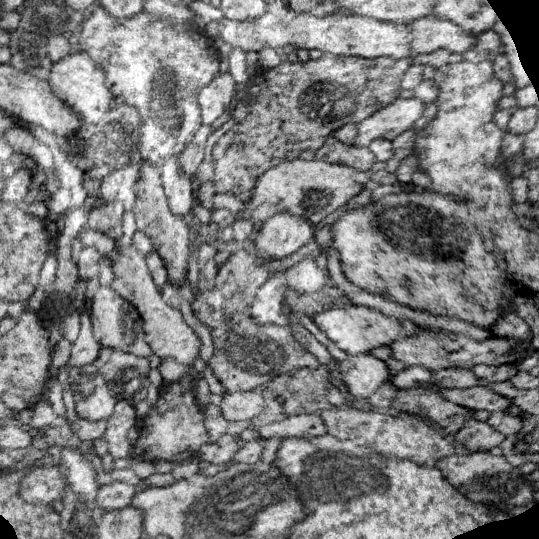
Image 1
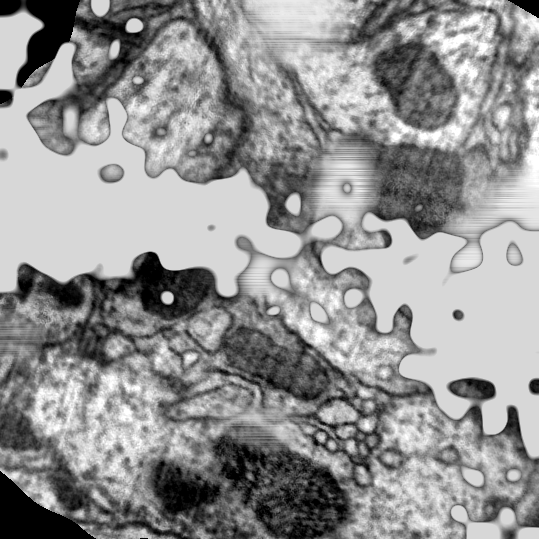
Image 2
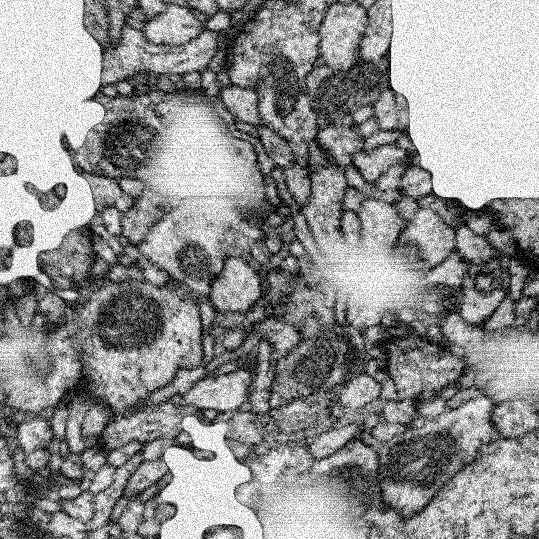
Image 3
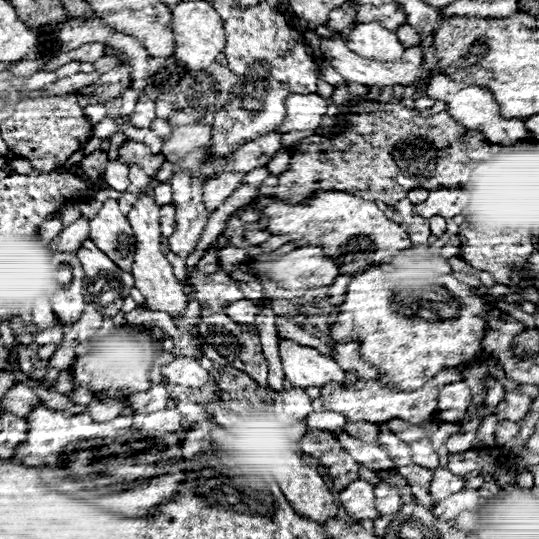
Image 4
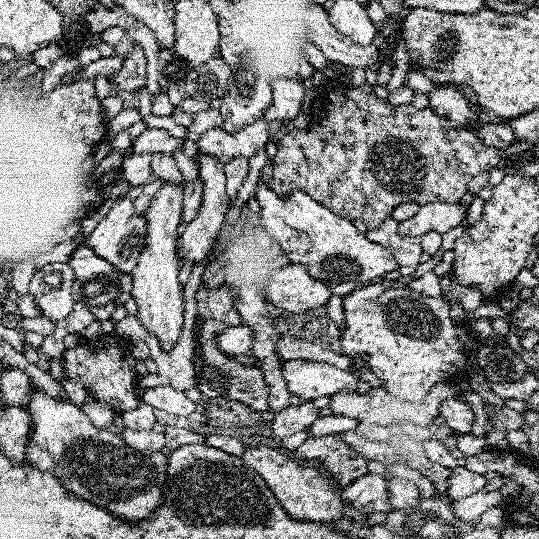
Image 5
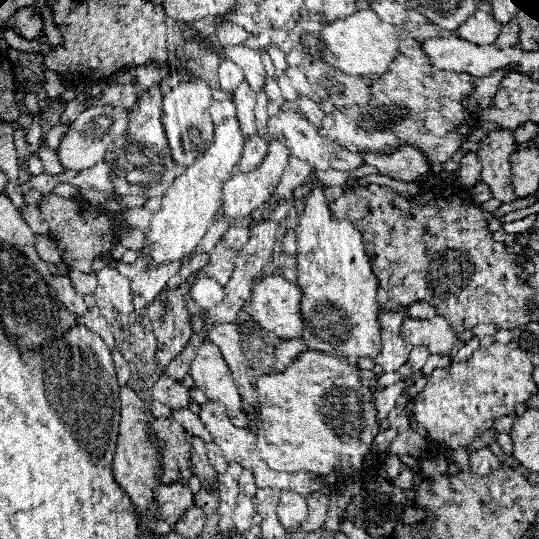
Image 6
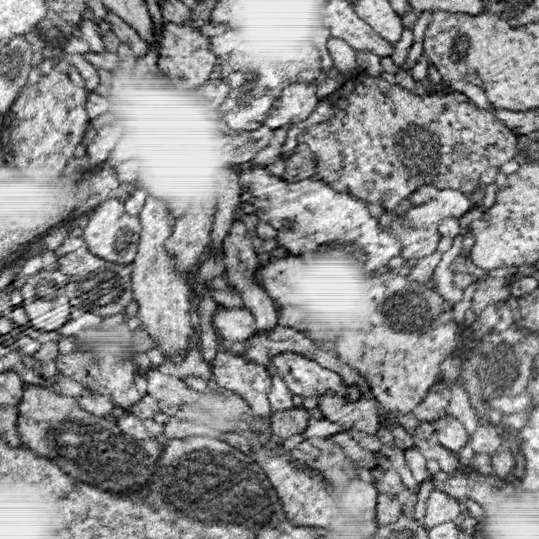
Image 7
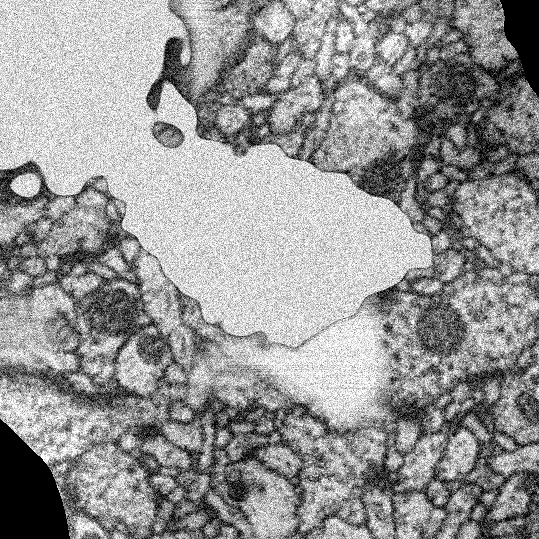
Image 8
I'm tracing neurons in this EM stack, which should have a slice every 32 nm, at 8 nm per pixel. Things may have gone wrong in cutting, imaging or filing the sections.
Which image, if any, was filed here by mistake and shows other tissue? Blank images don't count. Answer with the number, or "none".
2

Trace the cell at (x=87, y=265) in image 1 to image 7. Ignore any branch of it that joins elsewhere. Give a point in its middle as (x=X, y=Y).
(x=128, y=171)

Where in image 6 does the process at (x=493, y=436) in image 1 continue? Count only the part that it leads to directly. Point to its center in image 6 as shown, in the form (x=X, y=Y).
(x=174, y=500)

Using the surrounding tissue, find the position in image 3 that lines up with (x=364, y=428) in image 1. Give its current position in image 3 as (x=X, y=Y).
(x=273, y=469)

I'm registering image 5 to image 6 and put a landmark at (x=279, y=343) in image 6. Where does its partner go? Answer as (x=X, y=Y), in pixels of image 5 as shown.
(x=323, y=311)

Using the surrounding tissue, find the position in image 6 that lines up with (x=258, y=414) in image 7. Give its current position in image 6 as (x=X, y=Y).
(x=152, y=364)

